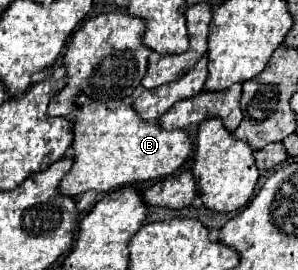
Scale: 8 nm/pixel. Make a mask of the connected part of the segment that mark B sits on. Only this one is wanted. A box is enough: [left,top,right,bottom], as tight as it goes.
[60,94,194,198]

